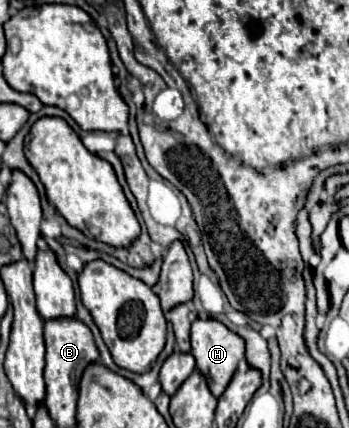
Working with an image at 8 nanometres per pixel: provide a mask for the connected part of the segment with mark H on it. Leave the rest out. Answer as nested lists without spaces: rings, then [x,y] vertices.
[[[213,318],[195,320],[191,326],[191,354],[195,356],[197,370],[205,376],[209,390],[213,392],[215,398],[219,398],[225,392],[227,384],[231,382],[239,362],[245,358],[245,340]]]

